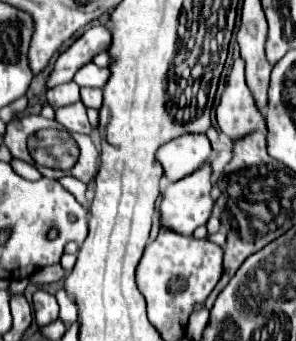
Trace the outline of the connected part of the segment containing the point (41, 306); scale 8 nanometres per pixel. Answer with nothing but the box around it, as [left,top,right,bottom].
[34,291,58,325]

